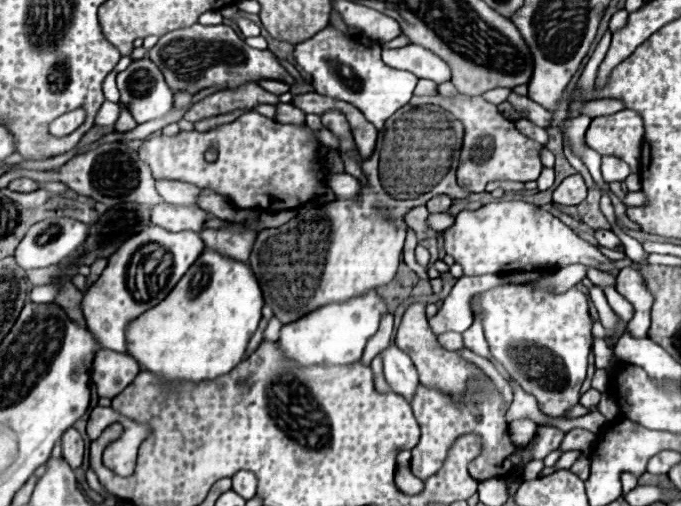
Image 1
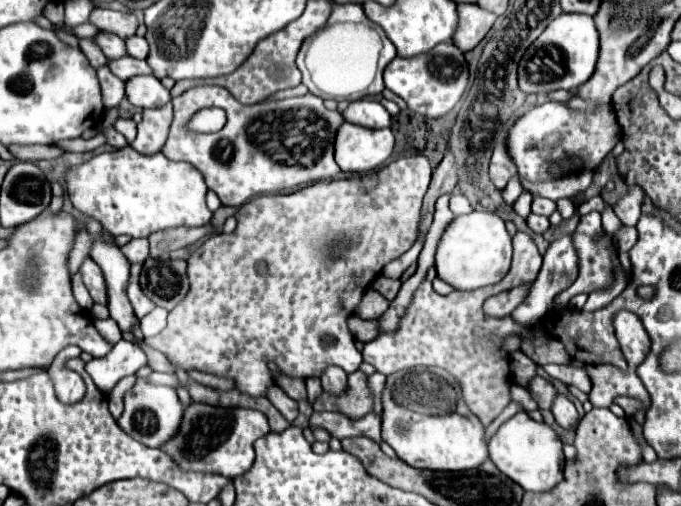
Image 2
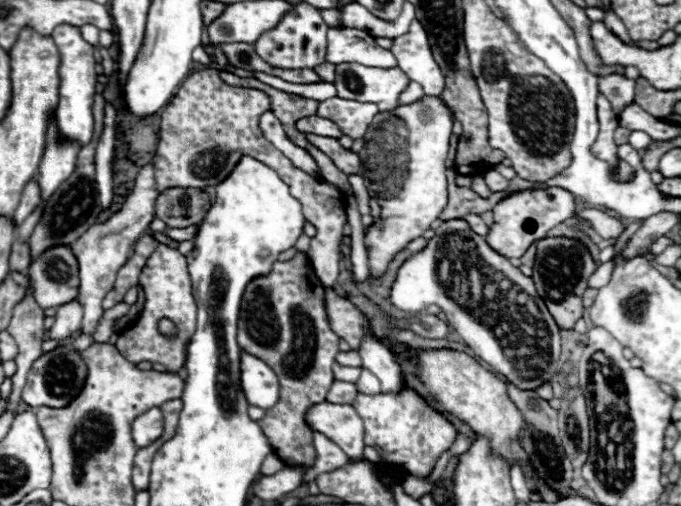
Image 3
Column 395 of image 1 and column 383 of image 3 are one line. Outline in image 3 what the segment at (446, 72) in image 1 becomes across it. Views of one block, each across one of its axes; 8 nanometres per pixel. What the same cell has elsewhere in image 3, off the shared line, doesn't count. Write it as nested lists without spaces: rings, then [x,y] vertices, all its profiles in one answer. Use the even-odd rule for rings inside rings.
[[[354,28],[348,30],[328,30],[328,54],[326,60],[332,64],[342,62],[358,62],[364,66],[378,66],[378,68],[394,68],[396,58],[390,50],[376,46],[374,38],[368,32],[356,32]]]

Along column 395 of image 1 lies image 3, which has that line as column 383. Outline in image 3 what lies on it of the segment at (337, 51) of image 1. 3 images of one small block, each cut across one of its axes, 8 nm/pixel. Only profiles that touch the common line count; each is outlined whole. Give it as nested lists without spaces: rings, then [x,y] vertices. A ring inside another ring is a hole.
[[[338,64],[336,66],[336,80],[334,86],[338,88],[338,96],[346,100],[358,102],[374,102],[378,104],[380,112],[396,110],[400,94],[408,88],[410,78],[400,68],[362,68],[362,64]]]

